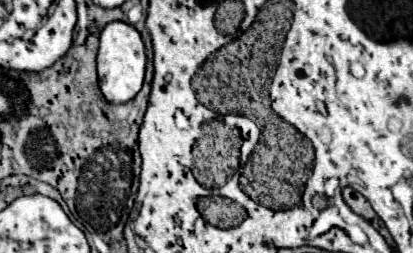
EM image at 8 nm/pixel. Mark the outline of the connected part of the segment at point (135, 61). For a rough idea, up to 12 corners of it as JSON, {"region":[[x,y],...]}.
{"region":[[118,20],[100,34],[100,90],[122,104],[140,92],[146,50]]}

